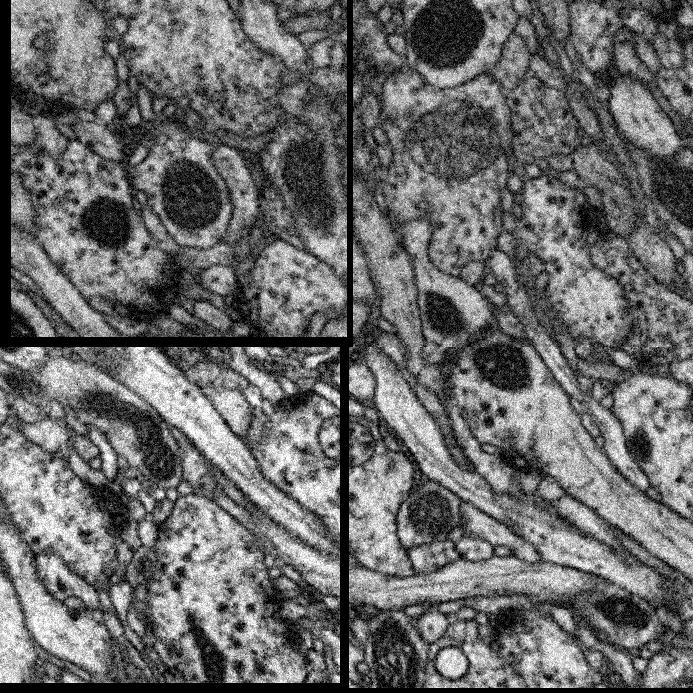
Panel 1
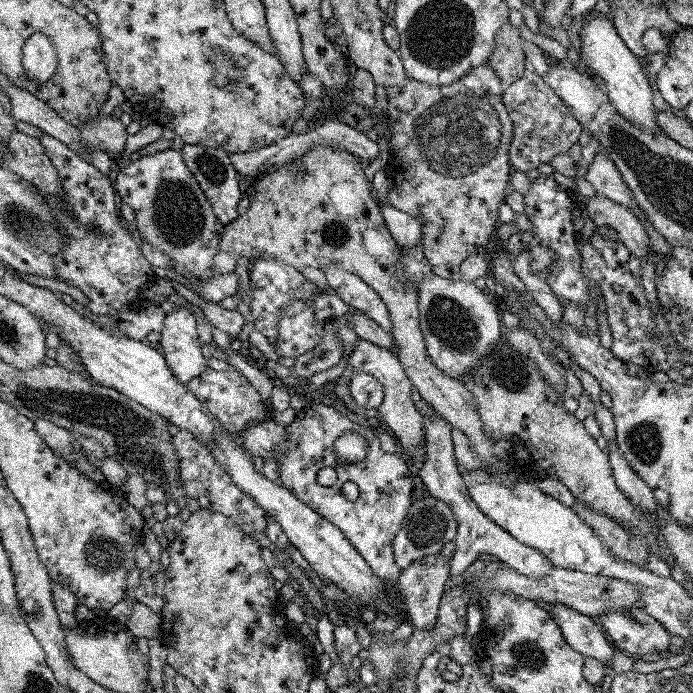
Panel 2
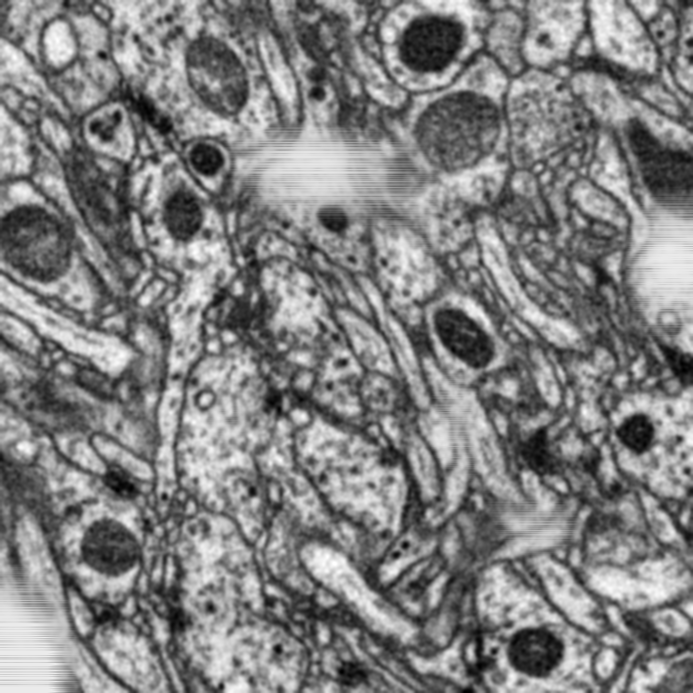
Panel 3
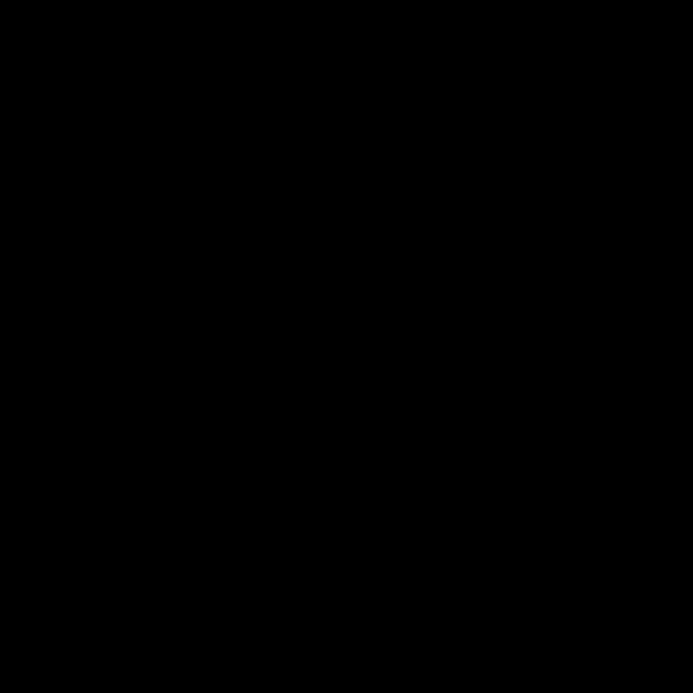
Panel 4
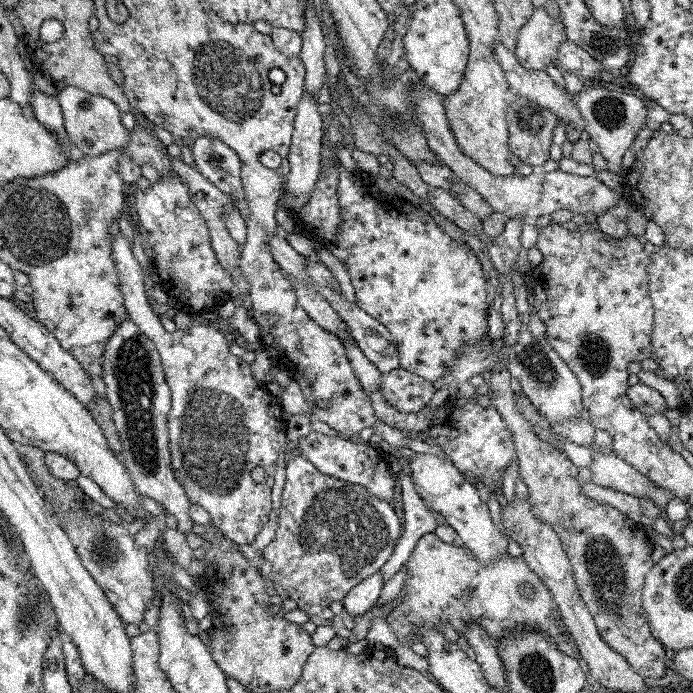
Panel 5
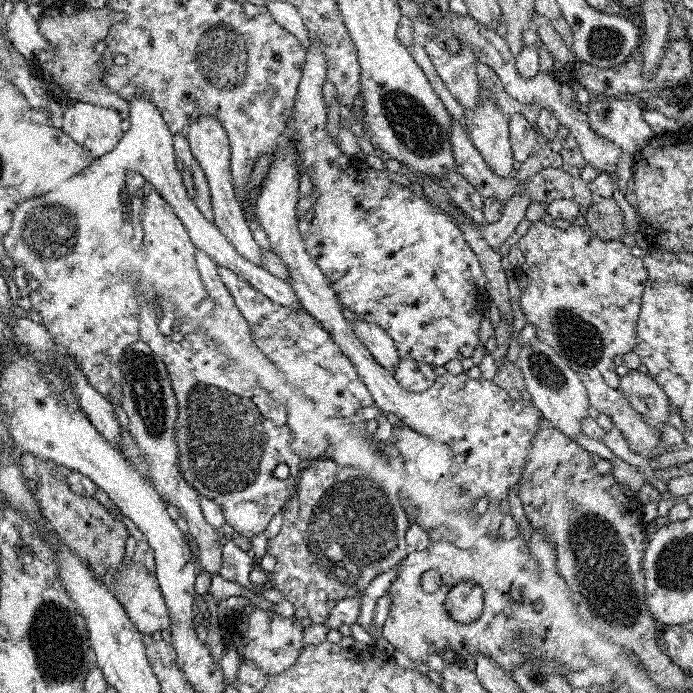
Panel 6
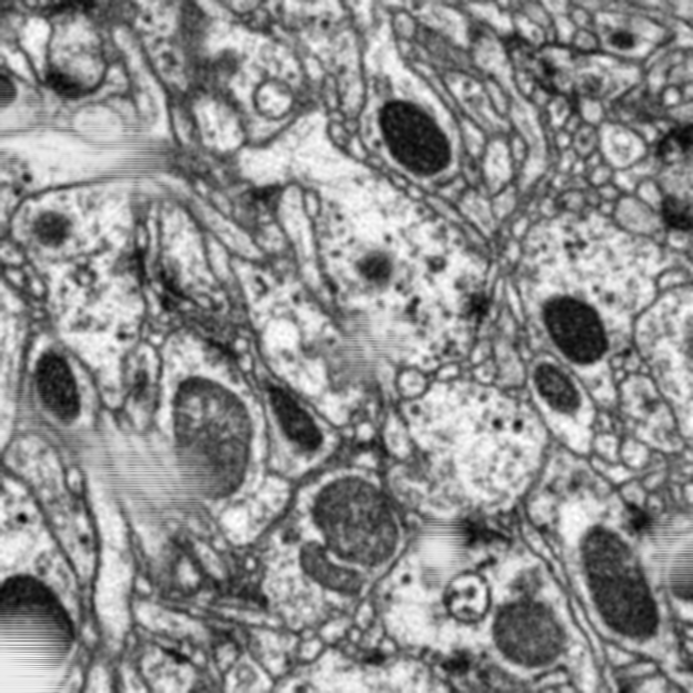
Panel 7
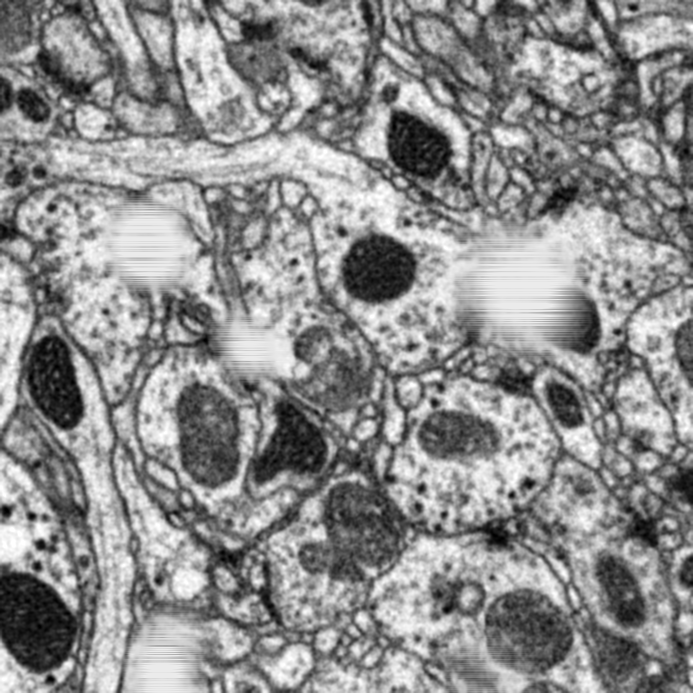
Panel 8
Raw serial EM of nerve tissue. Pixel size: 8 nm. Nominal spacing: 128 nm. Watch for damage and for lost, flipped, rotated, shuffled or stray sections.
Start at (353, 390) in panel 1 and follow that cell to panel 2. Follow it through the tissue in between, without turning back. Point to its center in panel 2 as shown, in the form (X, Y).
(368, 393)

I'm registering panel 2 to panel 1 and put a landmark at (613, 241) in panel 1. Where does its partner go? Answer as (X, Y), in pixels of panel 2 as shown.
(607, 241)

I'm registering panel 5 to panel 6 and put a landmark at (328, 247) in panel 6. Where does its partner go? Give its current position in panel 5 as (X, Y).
(347, 245)

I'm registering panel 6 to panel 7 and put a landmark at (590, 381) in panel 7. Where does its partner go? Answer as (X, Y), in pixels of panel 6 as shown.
(586, 377)

